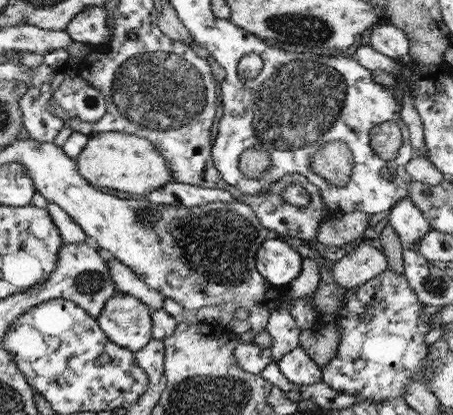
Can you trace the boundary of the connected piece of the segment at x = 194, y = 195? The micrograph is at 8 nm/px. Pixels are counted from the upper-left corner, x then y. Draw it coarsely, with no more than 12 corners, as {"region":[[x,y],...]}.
{"region":[[169,181],[146,194],[176,207],[237,201],[225,190]]}

